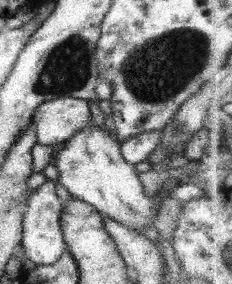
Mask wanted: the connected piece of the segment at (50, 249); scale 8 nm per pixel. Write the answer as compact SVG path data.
M48 178L44 184L31 192L27 201L21 239L23 253L36 265L52 265L68 252L60 227L60 217L62 217L62 211L64 211L64 203L56 194L56 182Z

